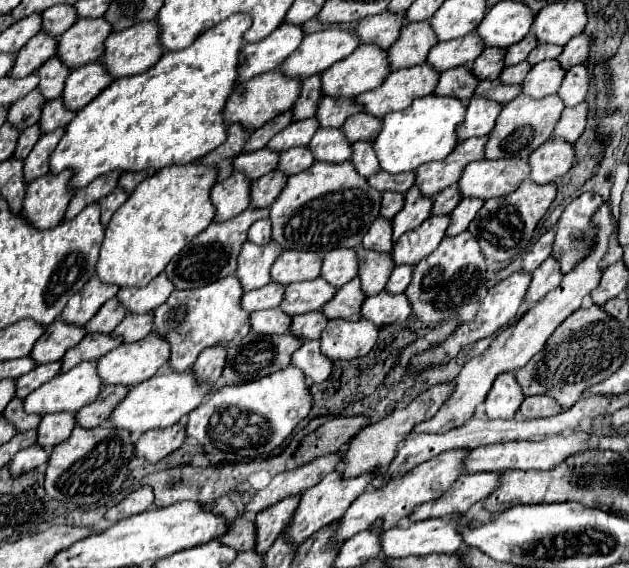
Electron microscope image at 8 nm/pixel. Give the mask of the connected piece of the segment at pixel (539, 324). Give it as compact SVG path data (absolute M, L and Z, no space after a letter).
M603 205L597 213L593 223L597 225L599 233L597 233L597 243L595 249L591 251L591 255L587 259L583 259L583 263L579 263L579 267L575 267L575 271L567 273L561 281L561 285L557 289L553 289L551 293L547 293L537 305L533 305L517 323L509 325L507 329L503 329L489 345L489 349L477 357L471 357L461 373L455 379L455 389L453 393L447 397L447 401L441 405L441 409L429 419L423 421L419 425L413 427L415 433L447 433L455 427L461 427L467 419L473 417L475 409L479 403L485 401L493 381L501 375L501 373L509 373L509 371L517 371L521 369L533 355L537 355L537 351L543 349L545 341L549 339L549 335L573 313L581 307L581 301L585 295L589 295L601 279L601 269L599 269L599 261L605 255L607 247L609 247L609 235L613 233L613 221L611 221L611 211L607 205Z

